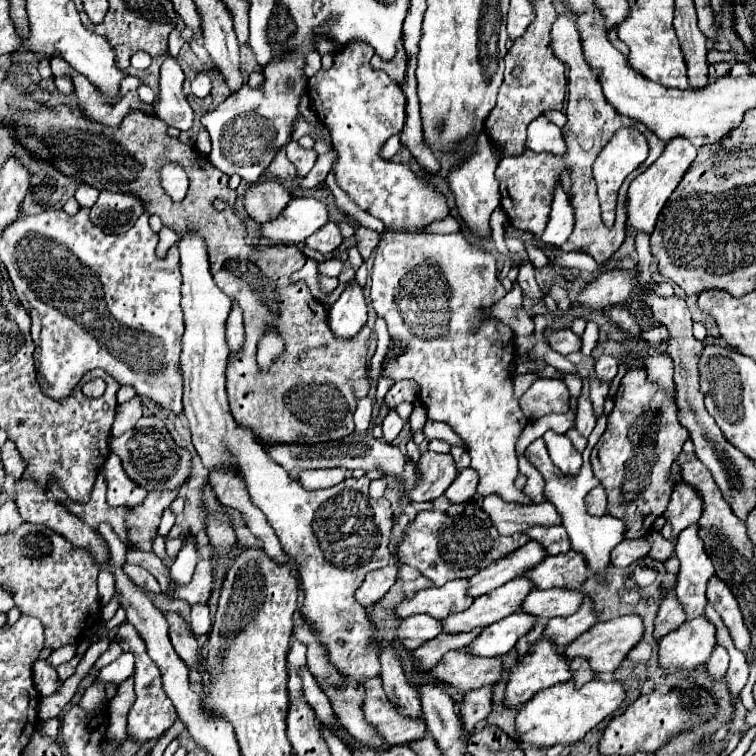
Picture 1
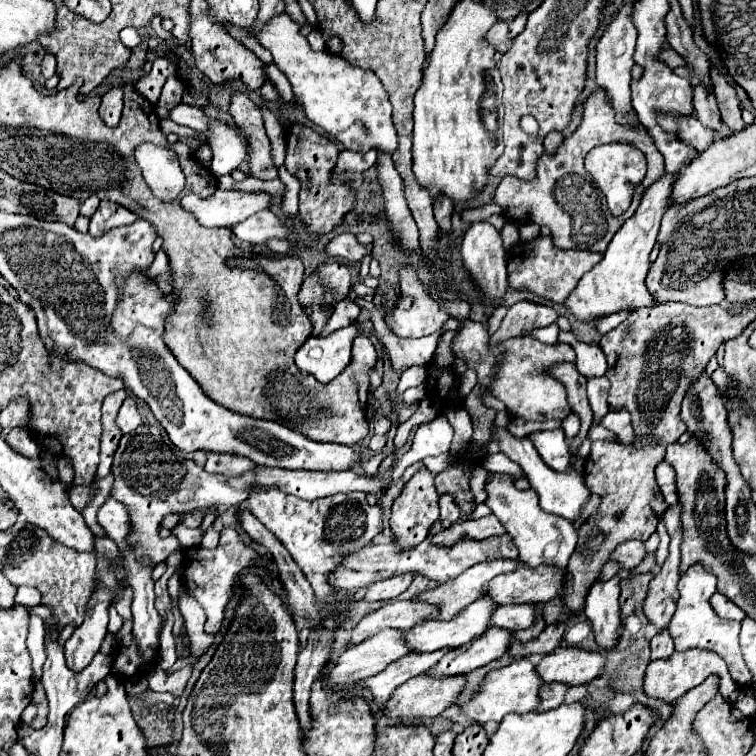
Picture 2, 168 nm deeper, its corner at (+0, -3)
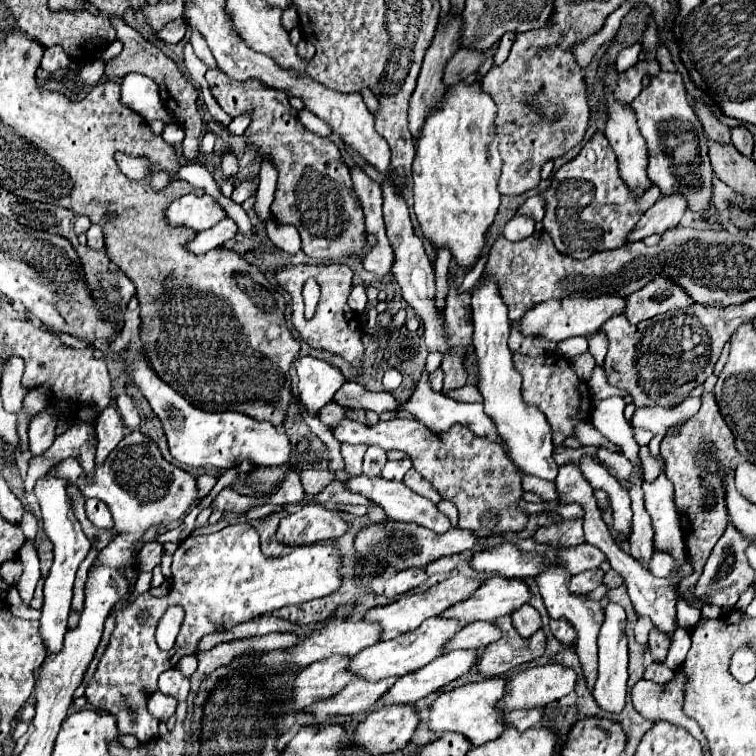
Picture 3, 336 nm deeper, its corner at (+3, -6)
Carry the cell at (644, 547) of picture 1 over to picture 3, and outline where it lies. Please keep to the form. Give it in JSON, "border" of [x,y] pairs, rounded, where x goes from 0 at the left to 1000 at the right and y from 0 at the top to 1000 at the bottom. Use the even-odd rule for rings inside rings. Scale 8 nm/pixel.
{"border":[[[782,753],[782,755],[771,755],[766,761],[758,761],[753,779],[758,784],[782,784],[787,776],[792,776],[798,771],[798,761],[800,761],[800,755],[795,755],[795,753]]]}

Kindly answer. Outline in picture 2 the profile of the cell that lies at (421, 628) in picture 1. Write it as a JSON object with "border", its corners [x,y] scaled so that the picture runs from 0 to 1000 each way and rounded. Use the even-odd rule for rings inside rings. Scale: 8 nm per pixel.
{"border":[[[505,833],[497,841],[484,844],[479,852],[455,860],[442,884],[434,889],[431,910],[460,907],[487,894],[500,892],[521,873],[537,868],[537,849],[532,849],[529,833]]]}

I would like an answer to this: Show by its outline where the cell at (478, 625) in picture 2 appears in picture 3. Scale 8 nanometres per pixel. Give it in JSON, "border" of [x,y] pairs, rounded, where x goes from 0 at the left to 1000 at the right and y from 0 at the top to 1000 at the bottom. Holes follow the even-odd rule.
{"border":[[[570,816],[570,819],[560,821],[560,827],[554,827],[549,835],[530,837],[528,843],[522,843],[517,848],[504,848],[499,853],[491,853],[491,856],[475,861],[464,874],[464,885],[488,901],[501,901],[501,898],[517,896],[517,893],[544,890],[546,885],[562,882],[575,869],[586,866],[586,853],[591,853],[591,848],[597,843],[602,843],[602,837],[610,829],[612,829],[610,821],[589,819],[589,816]]]}

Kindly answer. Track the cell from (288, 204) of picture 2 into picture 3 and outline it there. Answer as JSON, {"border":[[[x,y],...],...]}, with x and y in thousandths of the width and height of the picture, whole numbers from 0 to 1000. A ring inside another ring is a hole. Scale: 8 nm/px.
{"border":[[[364,284],[353,290],[353,311],[369,329],[380,335],[393,335],[398,329],[398,316],[393,303],[388,298],[369,298],[369,292],[364,292]]]}

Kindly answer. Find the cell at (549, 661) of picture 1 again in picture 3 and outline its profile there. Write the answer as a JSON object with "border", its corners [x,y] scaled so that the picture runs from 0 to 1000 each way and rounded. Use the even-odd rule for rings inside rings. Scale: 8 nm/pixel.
{"border":[[[652,896],[652,898],[639,898],[631,903],[618,903],[612,909],[589,914],[570,933],[567,964],[575,970],[581,970],[581,967],[610,970],[626,985],[639,985],[649,978],[657,978],[671,962],[671,959],[665,959],[665,940],[660,938],[660,927],[665,925],[668,909],[671,909],[671,898]]]}

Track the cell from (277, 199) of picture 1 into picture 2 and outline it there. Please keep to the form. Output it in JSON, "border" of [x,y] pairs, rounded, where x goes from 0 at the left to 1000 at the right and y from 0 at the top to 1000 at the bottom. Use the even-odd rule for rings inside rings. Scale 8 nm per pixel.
{"border":[[[288,249],[275,262],[265,262],[259,257],[246,257],[238,265],[238,270],[243,278],[257,283],[257,288],[267,299],[304,302],[304,299],[310,299],[310,294],[320,294],[320,288],[328,288],[331,283],[339,283],[341,278],[357,275],[357,259]]]}

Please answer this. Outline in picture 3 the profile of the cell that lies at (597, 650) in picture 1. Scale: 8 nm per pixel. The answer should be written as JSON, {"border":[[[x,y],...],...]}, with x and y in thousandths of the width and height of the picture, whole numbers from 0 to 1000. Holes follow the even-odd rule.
{"border":[[[742,877],[702,882],[687,888],[681,898],[673,898],[663,935],[668,940],[718,935],[755,917],[761,906],[763,890],[755,882],[747,882]]]}

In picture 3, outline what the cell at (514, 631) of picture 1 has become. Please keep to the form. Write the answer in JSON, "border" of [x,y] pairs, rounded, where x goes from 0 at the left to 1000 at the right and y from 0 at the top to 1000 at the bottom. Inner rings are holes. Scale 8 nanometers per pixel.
{"border":[[[604,858],[597,864],[589,864],[586,869],[578,869],[567,880],[533,893],[501,927],[501,933],[533,933],[554,927],[583,909],[594,906],[597,901],[612,896],[620,890],[620,885],[634,874],[631,858]]]}

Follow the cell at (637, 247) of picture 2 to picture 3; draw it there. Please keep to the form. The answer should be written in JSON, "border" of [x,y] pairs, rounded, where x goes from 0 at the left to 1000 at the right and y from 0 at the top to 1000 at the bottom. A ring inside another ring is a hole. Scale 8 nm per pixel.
{"border":[[[792,390],[792,393],[747,393],[747,396],[726,396],[705,409],[700,409],[689,422],[689,438],[694,443],[713,443],[726,451],[745,451],[750,446],[761,443],[784,443],[792,438],[792,433],[811,417],[821,417],[829,406],[829,396],[819,390]]]}

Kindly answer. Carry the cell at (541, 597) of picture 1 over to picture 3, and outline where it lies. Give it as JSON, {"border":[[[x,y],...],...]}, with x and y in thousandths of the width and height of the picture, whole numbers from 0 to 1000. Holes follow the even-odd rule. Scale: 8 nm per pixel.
{"border":[[[626,821],[623,827],[615,827],[594,851],[589,861],[599,858],[639,858],[652,848],[660,848],[663,832],[652,821]]]}

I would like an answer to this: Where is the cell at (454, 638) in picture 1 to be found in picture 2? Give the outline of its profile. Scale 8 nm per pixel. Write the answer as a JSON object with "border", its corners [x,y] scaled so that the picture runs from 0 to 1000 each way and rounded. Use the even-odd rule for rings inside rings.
{"border":[[[577,860],[574,865],[537,865],[529,873],[519,876],[516,881],[511,881],[503,892],[489,894],[479,902],[474,902],[476,910],[487,910],[495,929],[500,934],[508,934],[516,923],[516,918],[534,905],[537,899],[566,889],[593,860]]]}

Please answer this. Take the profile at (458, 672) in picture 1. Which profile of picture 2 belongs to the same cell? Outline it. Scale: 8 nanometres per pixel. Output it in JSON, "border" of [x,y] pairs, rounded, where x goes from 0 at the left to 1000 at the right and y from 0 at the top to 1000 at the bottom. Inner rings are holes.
{"border":[[[556,892],[532,907],[516,921],[516,926],[508,931],[505,944],[516,947],[524,952],[524,958],[540,958],[545,952],[556,950],[574,950],[582,942],[587,942],[595,931],[601,931],[608,921],[608,913],[614,907],[614,894],[601,894],[601,897],[587,897],[587,899],[574,899],[566,892]]]}

